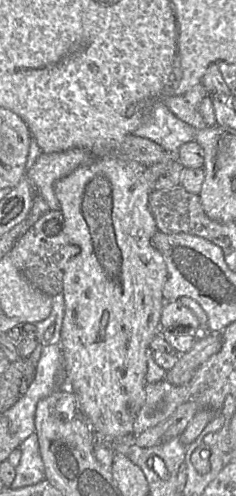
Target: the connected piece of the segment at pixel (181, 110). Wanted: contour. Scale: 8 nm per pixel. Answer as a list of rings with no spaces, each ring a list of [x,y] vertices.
[[[199,83],[184,94],[169,97],[164,102],[178,119],[198,130],[205,127],[198,112],[198,105],[206,95],[205,88]]]

